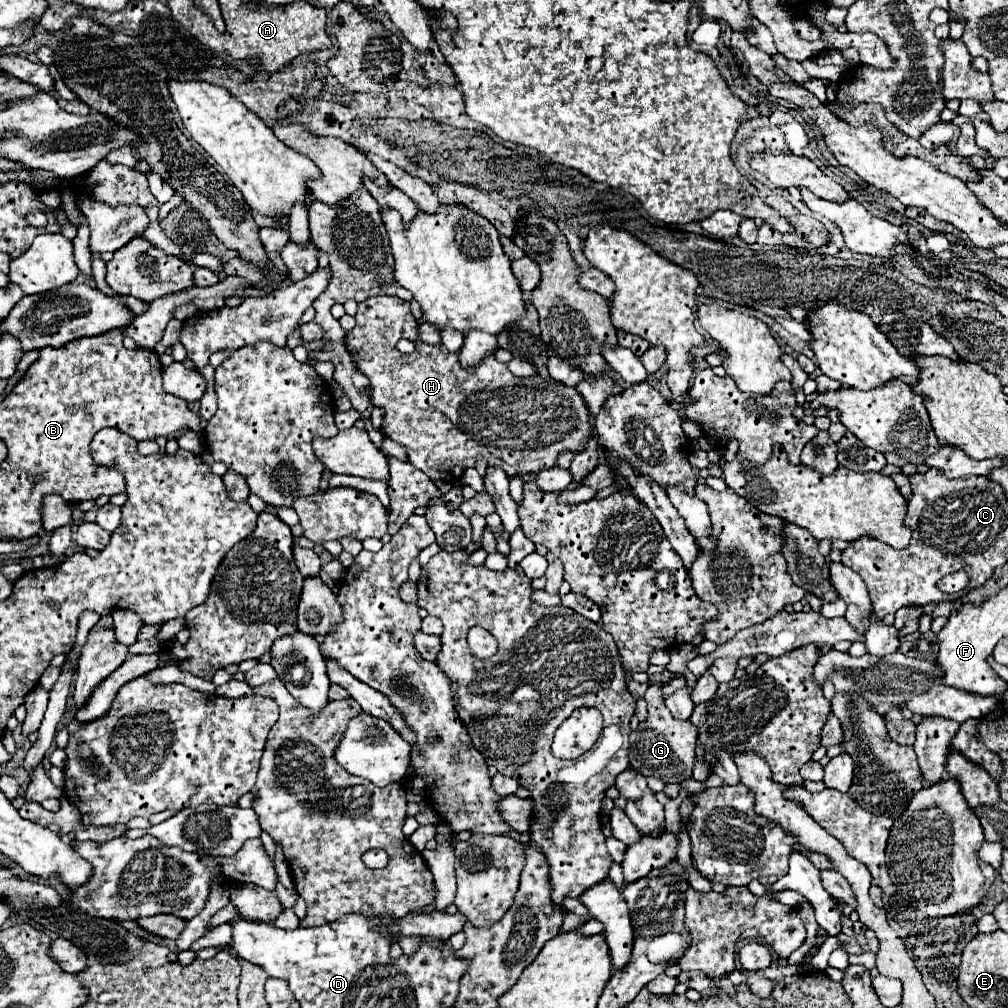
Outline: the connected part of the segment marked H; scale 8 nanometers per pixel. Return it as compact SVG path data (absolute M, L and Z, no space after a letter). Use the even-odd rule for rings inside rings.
M373 296L363 300L355 318L355 328L345 334L345 346L355 366L371 380L367 390L371 404L385 412L381 432L405 446L407 460L433 482L459 480L477 460L485 460L491 468L505 470L509 478L529 472L539 474L551 468L563 450L577 452L593 432L591 414L585 410L585 402L575 388L567 388L555 380L545 382L539 376L517 378L507 370L507 364L497 362L493 354L485 356L475 370L463 370L457 354L449 354L441 344L429 346L417 338L419 324L411 314L409 302L397 296ZM401 338L415 342L417 348L411 354L401 354L395 348Z

